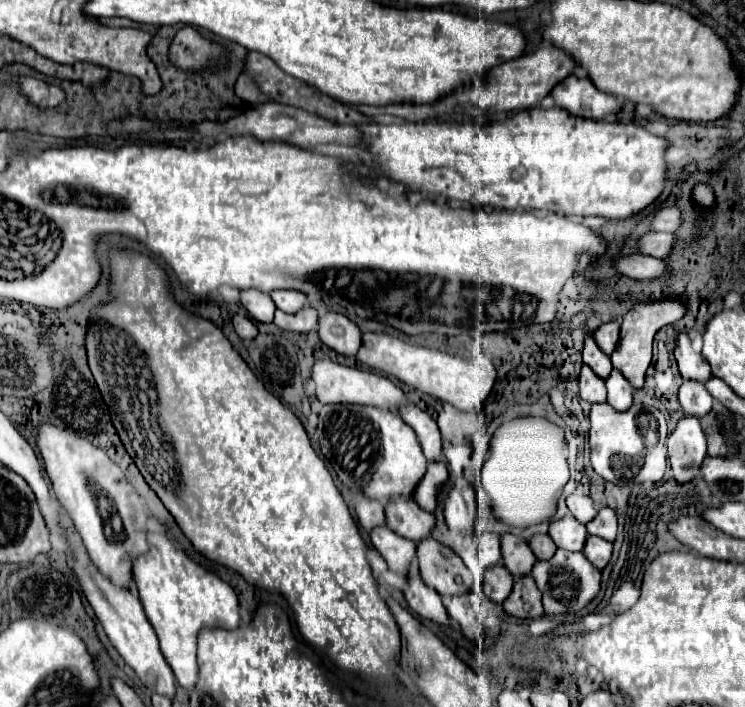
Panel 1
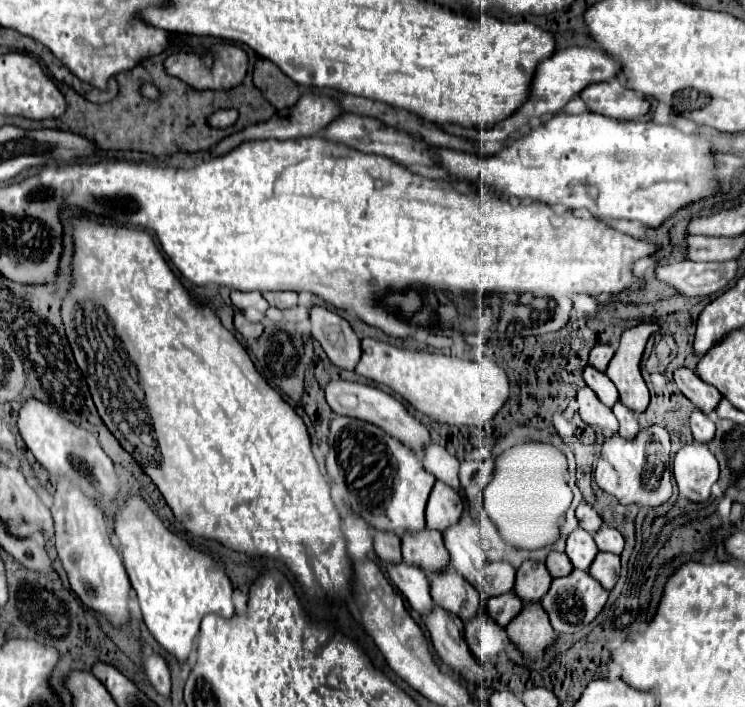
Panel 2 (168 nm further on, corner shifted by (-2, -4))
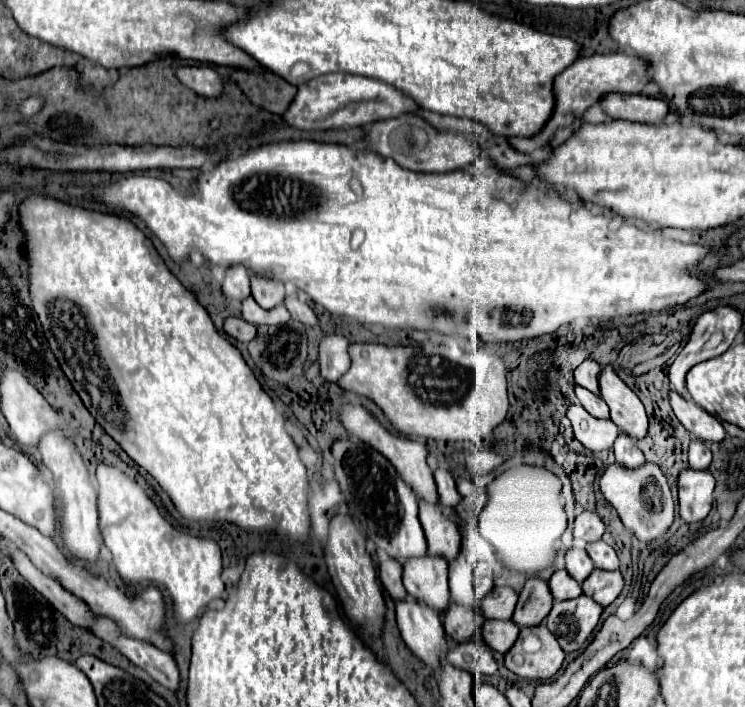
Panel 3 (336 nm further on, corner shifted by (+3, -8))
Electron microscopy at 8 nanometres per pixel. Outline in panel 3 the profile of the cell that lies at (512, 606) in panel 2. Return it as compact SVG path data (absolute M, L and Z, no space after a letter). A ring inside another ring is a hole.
M486 620L484 628L482 628L482 636L484 636L486 644L494 652L500 652L502 656L514 646L518 632L520 632L520 628L512 620Z

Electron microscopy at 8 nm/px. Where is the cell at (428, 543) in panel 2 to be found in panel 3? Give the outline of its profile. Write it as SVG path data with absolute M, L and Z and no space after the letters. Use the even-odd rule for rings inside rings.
M422 556L404 564L404 588L408 596L442 612L450 604L448 592L448 564L438 556Z

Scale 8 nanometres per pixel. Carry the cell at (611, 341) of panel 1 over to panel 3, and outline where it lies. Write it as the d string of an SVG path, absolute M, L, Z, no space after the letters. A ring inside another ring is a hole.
M586 360L574 370L574 382L598 396L600 394L600 390L598 390L598 374L600 374L600 364L594 362L594 360Z

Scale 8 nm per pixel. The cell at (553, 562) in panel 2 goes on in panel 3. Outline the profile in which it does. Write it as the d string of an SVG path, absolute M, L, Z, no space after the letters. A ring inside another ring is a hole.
M566 570L554 572L548 586L550 586L550 592L556 600L572 600L572 598L578 598L582 594L580 584L574 578L570 578Z

